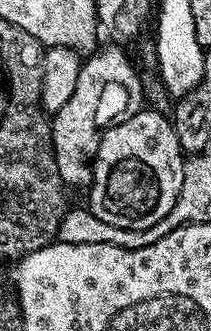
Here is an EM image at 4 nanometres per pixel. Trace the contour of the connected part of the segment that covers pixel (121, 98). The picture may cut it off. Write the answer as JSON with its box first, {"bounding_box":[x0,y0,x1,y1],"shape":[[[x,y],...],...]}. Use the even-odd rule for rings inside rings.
{"bounding_box":[51,47,145,187],"shape":[[[104,47],[98,48],[92,55],[86,56],[81,62],[81,70],[79,71],[79,83],[75,83],[75,91],[71,94],[71,99],[67,99],[67,103],[63,103],[63,107],[59,107],[57,113],[52,114],[51,120],[53,122],[53,150],[55,151],[55,159],[57,160],[57,166],[59,167],[59,175],[65,180],[66,186],[73,187],[73,185],[82,185],[82,187],[88,187],[93,183],[93,161],[97,157],[99,151],[99,143],[101,142],[101,135],[114,124],[118,119],[124,118],[126,114],[137,113],[143,107],[141,101],[145,97],[145,89],[141,86],[141,77],[137,74],[137,69],[133,66],[133,61],[124,53],[124,48],[113,47],[117,49],[104,49]]]}

